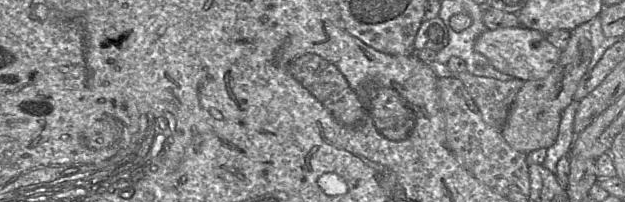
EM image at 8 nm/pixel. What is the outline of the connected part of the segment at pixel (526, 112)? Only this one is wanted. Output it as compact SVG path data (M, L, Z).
M583 24L570 31L570 39L566 48L562 51L560 59L556 66L543 79L524 81L523 86L517 93L504 127L502 136L510 147L527 154L537 149L551 147L558 136L561 116L565 108L573 100L574 93L578 87L579 81L587 73L588 65L593 54L592 45L589 39L588 31L584 31Z

